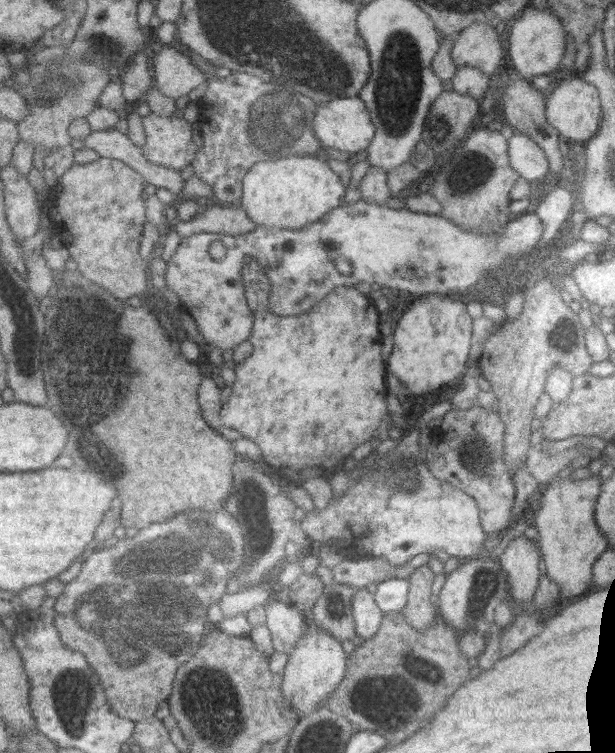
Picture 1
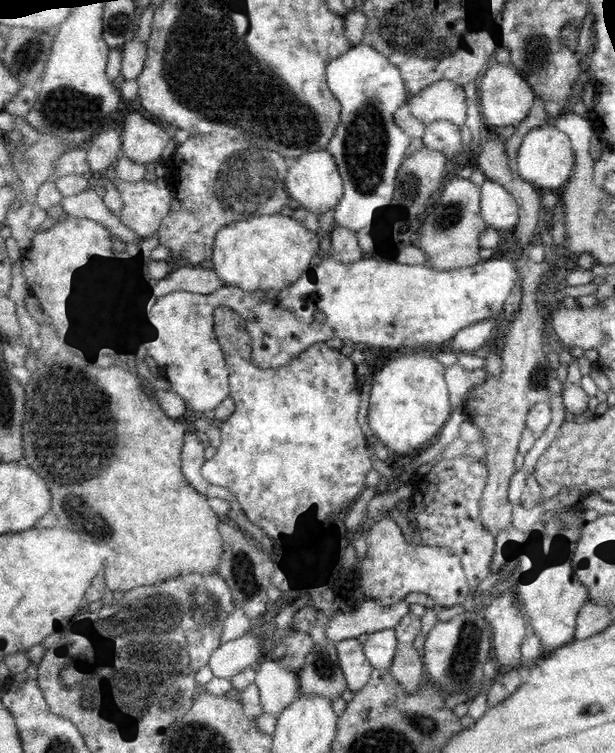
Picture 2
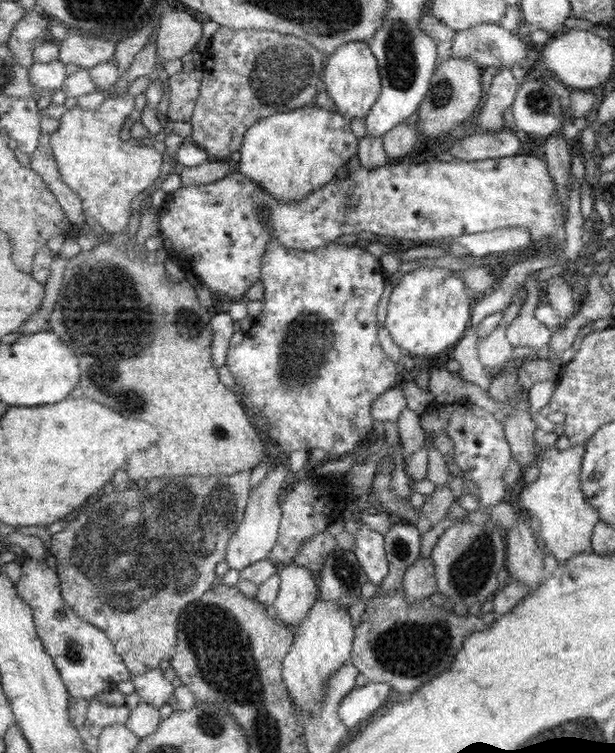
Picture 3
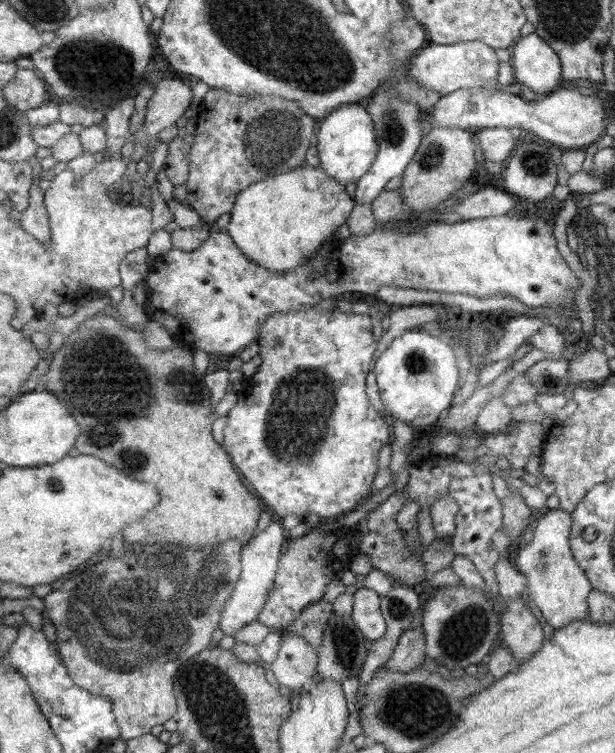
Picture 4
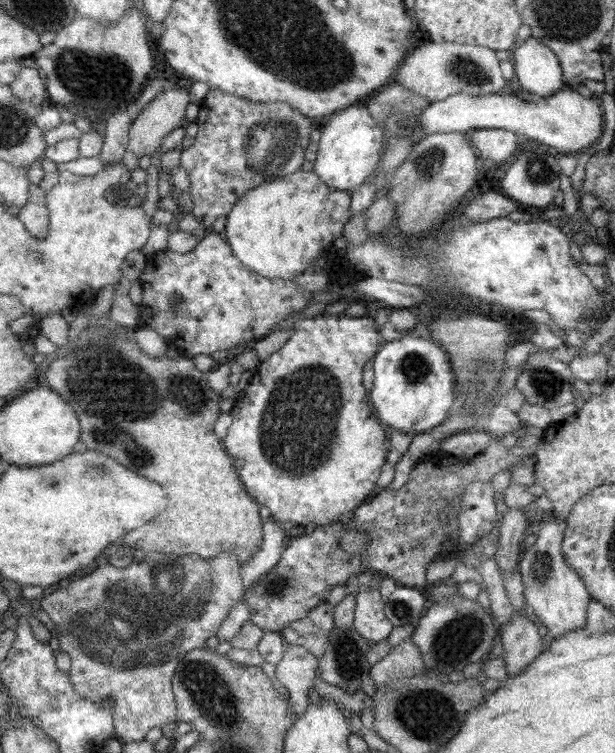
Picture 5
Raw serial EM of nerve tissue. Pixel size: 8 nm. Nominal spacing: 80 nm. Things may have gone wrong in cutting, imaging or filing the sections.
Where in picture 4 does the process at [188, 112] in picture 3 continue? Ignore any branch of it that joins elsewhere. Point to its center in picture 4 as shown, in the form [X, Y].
[177, 167]

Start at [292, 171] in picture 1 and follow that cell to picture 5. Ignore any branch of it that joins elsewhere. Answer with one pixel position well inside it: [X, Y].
[278, 230]

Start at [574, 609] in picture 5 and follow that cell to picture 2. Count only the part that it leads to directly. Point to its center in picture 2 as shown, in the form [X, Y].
[547, 590]

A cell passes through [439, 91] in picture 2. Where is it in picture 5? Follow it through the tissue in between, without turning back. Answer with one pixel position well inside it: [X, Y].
[437, 71]

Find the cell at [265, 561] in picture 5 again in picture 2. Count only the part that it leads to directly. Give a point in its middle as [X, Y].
[230, 660]

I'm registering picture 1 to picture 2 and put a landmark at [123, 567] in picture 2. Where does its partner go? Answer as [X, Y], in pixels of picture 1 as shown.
[138, 507]

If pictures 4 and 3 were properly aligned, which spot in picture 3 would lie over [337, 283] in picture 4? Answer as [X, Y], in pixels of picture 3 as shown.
[344, 224]

